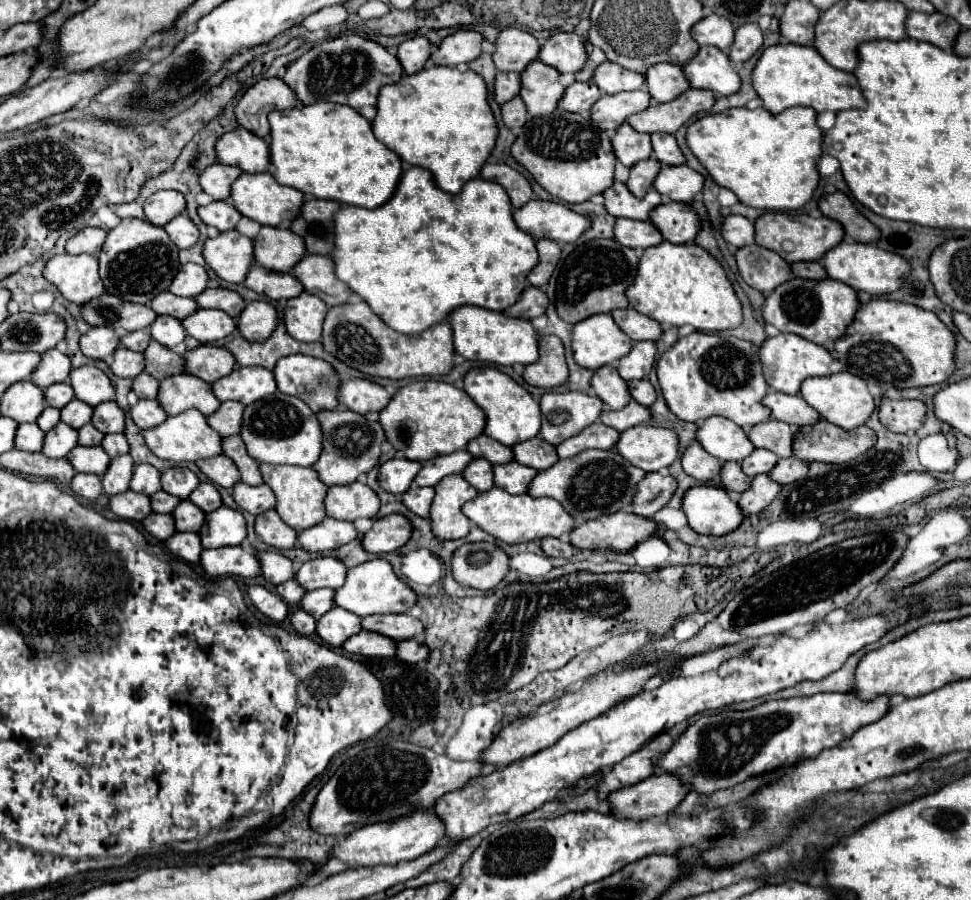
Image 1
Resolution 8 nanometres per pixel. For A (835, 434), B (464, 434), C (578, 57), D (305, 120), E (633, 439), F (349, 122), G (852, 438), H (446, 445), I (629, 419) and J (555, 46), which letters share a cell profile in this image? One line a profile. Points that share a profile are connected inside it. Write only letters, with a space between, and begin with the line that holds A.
A G
B H
C J
D F
E
I

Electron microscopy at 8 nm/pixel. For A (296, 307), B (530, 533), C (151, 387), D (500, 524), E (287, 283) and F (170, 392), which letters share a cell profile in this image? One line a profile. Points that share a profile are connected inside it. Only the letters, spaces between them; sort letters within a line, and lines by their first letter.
A
B D
C
E
F

